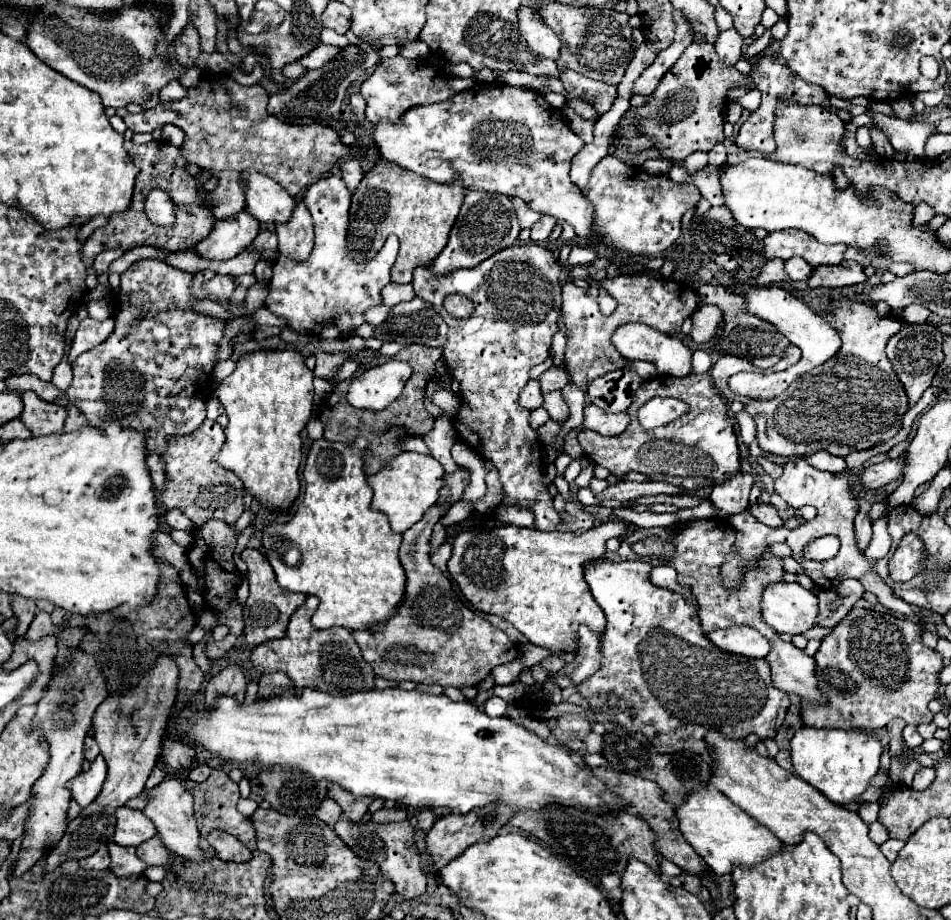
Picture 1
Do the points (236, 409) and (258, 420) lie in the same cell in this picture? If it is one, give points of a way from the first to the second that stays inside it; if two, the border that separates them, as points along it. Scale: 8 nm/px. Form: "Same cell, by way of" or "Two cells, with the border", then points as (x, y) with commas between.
Same cell, by way of (245, 419)

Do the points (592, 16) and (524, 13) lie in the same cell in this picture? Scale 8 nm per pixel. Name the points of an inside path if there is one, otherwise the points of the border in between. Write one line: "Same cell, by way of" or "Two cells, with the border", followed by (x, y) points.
Two cells, with the border (538, 7), (542, 20), (553, 29), (561, 40), (560, 57), (556, 62)

